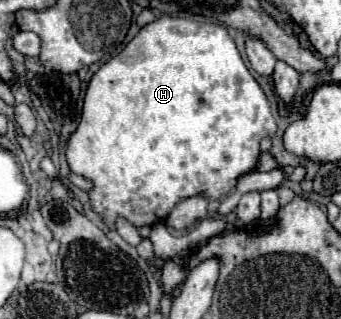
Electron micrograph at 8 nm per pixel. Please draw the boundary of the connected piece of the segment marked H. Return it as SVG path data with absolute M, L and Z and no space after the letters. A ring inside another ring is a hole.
M161 16L159 20L143 26L139 34L123 48L121 54L105 62L91 78L85 94L85 104L83 104L83 116L79 122L79 128L75 134L71 134L69 144L67 144L67 162L75 174L81 174L89 180L93 180L93 190L89 192L91 204L95 212L99 212L105 222L115 228L117 216L127 218L133 226L153 226L155 222L161 222L167 218L167 214L173 210L173 206L179 202L179 198L189 198L195 194L205 194L209 200L221 198L223 194L229 194L229 190L237 184L239 176L255 170L257 160L259 160L259 142L261 138L271 138L277 132L275 118L271 114L271 104L257 84L257 80L251 76L247 66L243 64L243 58L221 24L209 24L209 22L195 22L187 18L173 18L173 16Z

